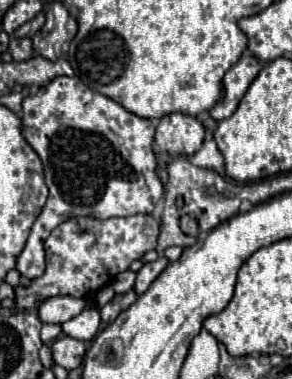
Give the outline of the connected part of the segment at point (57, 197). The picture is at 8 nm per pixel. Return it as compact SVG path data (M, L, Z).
M55 77L49 81L49 85L39 87L35 95L27 95L23 99L23 137L27 143L35 149L35 153L41 157L45 167L45 183L49 187L49 197L39 213L35 225L31 227L31 235L27 239L27 245L23 253L17 259L17 271L23 277L37 279L45 273L47 261L45 261L45 239L51 235L51 231L61 225L63 221L87 215L95 219L109 219L109 217L131 217L131 215L151 215L157 201L163 197L165 189L157 175L157 159L153 153L153 133L155 127L149 119L143 119L113 99L91 91L81 83L79 77Z

